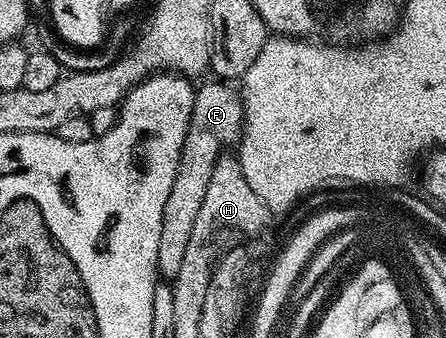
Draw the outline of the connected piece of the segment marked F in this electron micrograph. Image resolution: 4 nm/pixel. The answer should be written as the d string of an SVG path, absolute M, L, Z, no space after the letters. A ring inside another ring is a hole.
M211 80L204 87L196 90L194 108L190 114L190 128L186 132L186 140L182 146L180 167L174 176L174 184L170 188L170 196L166 199L166 208L162 208L162 233L158 239L159 277L171 280L178 276L178 268L182 265L186 244L190 244L190 232L194 228L194 219L198 216L198 208L202 208L202 196L206 196L206 187L210 184L210 172L214 172L214 164L225 153L224 142L239 143L244 135L244 100L235 85L224 80Z

